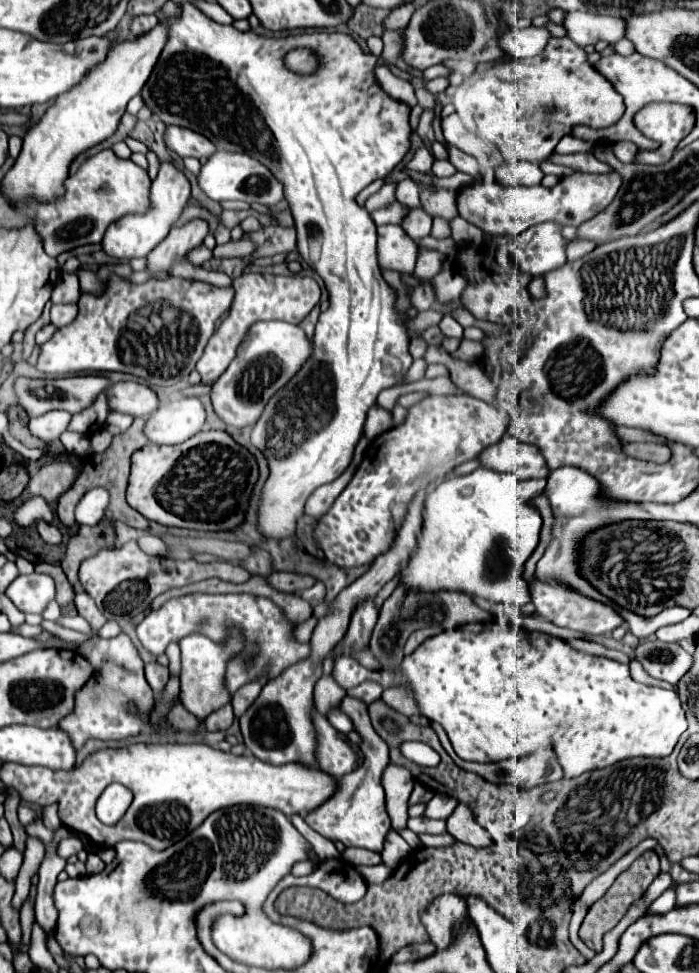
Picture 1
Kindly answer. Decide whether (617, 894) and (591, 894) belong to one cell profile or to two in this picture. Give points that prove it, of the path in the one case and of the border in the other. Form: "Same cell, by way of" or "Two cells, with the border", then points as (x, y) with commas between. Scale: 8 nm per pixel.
Two cells, with the border (597, 954), (579, 936), (579, 930), (588, 909), (606, 894), (606, 891), (614, 884), (614, 881), (628, 867), (631, 867), (642, 853), (654, 850)

